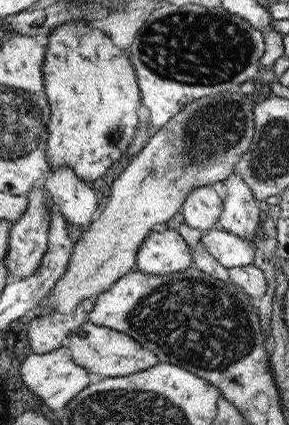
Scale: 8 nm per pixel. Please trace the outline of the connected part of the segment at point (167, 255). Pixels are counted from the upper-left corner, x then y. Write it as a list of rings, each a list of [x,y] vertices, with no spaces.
[[[164,226],[144,239],[136,257],[138,271],[156,276],[186,270],[192,250],[178,231]]]

